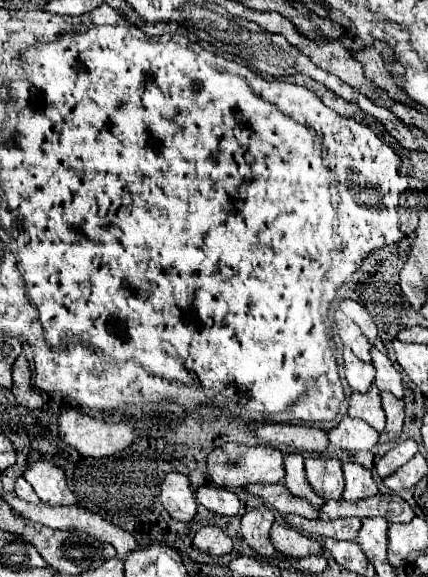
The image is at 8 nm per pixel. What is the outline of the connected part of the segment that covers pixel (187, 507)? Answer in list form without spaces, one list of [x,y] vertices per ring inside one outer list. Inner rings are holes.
[[[168,473],[162,491],[160,491],[160,501],[164,509],[174,517],[176,521],[192,521],[196,515],[196,499],[194,491],[190,487],[190,481],[182,473]]]

